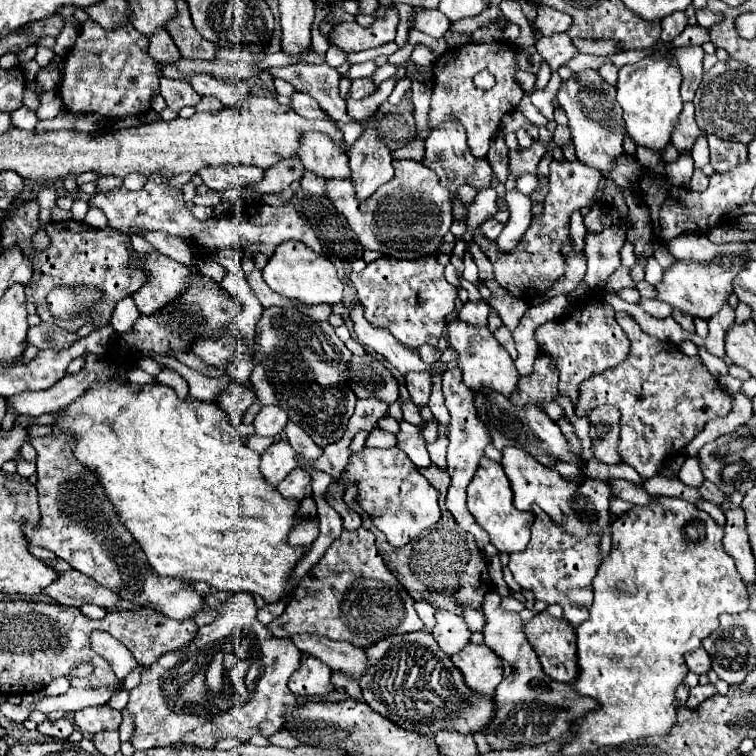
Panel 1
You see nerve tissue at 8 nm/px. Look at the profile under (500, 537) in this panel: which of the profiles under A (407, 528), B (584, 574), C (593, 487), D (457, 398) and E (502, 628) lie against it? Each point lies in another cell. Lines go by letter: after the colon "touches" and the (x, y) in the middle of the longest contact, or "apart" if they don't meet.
A: apart
B: touches (529, 535)
C: touches (512, 490)
D: touches (472, 514)
E: apart

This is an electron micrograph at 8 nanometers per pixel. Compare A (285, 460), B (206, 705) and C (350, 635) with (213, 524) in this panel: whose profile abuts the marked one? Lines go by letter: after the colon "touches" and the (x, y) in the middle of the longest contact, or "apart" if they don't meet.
A: touches (263, 473)
B: touches (243, 591)
C: touches (293, 593)

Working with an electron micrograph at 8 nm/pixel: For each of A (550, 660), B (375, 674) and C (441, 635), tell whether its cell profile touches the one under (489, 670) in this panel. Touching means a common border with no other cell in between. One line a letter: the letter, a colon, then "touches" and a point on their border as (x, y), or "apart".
A: apart
B: touches (464, 679)
C: touches (460, 650)

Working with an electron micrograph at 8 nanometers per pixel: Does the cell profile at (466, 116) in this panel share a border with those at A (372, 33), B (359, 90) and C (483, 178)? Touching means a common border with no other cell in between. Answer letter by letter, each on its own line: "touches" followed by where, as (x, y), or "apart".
A: apart
B: apart
C: touches (465, 135)

